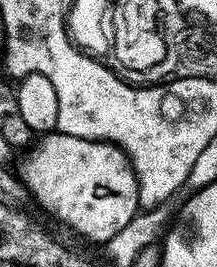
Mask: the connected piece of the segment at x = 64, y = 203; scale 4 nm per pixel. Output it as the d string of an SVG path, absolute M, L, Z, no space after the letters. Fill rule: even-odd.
M51 130L47 136L42 136L39 140L37 137L23 156L26 157L22 160L20 179L30 192L33 203L38 203L48 215L55 216L76 235L83 236L86 240L95 240L98 246L105 245L107 240L123 230L140 211L138 179L134 166L119 145L107 144L104 140L76 138L72 134Z

